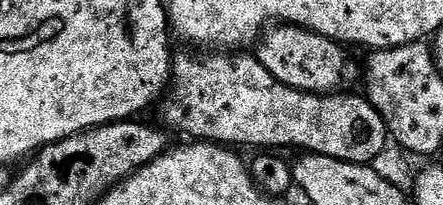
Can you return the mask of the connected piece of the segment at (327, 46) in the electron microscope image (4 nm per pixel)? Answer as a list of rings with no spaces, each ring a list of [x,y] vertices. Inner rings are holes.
[[[279,24],[276,27],[276,30],[268,29],[262,35],[263,43],[257,51],[261,65],[278,82],[294,90],[303,90],[306,94],[326,94],[334,91],[338,87],[335,85],[343,78],[343,54],[339,51],[342,50],[340,43],[326,38],[324,34],[304,30],[302,26]]]

